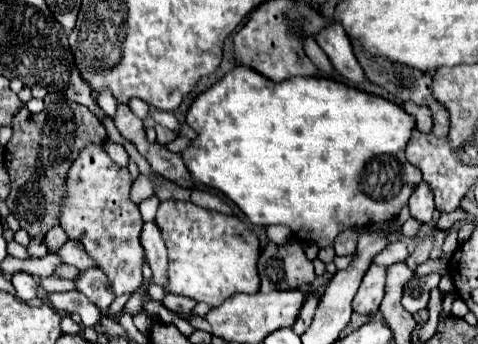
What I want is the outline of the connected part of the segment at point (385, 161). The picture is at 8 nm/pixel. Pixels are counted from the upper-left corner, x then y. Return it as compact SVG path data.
M239 66L239 68L229 70L217 84L213 84L205 92L201 92L191 102L191 106L185 114L185 124L189 124L197 132L197 138L191 140L191 146L181 152L181 158L183 158L191 178L195 178L195 182L223 192L229 200L233 200L241 208L241 212L249 218L251 224L255 224L255 226L283 224L283 226L291 228L291 232L299 240L315 242L319 248L333 246L335 236L349 226L373 226L379 222L387 222L389 218L395 218L401 212L401 208L407 204L415 186L421 182L421 170L417 170L405 158L405 144L409 142L411 130L415 128L413 116L409 116L401 106L397 106L381 96L367 94L363 90L357 90L357 88L337 82L333 78L289 78L289 80L283 80L277 84L251 68Z

